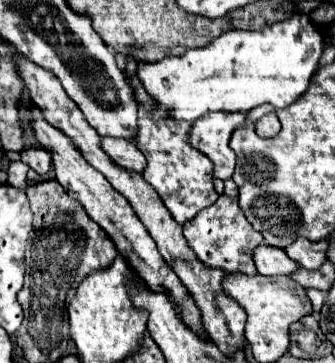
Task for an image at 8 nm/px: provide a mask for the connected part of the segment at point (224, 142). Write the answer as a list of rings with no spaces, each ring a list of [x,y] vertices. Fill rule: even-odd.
[[[217,111],[193,123],[189,131],[189,145],[211,159],[215,179],[227,181],[233,175],[235,153],[229,147],[229,139],[241,123],[245,123],[245,115],[223,115]]]

